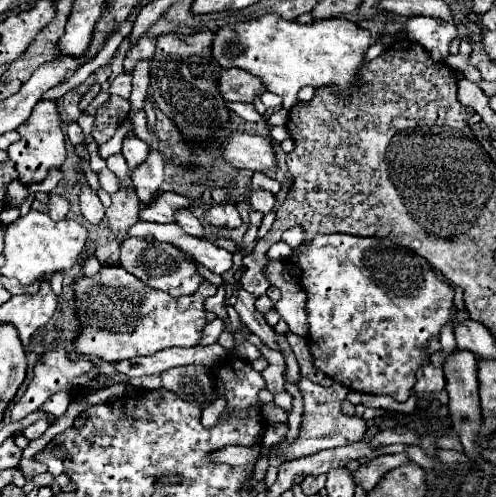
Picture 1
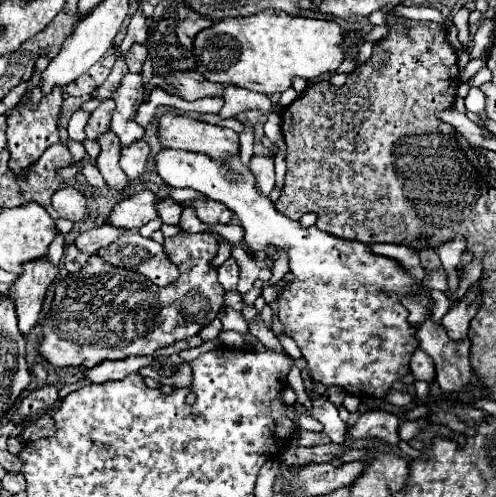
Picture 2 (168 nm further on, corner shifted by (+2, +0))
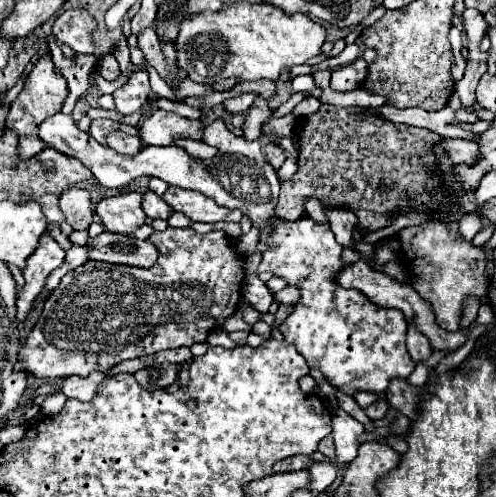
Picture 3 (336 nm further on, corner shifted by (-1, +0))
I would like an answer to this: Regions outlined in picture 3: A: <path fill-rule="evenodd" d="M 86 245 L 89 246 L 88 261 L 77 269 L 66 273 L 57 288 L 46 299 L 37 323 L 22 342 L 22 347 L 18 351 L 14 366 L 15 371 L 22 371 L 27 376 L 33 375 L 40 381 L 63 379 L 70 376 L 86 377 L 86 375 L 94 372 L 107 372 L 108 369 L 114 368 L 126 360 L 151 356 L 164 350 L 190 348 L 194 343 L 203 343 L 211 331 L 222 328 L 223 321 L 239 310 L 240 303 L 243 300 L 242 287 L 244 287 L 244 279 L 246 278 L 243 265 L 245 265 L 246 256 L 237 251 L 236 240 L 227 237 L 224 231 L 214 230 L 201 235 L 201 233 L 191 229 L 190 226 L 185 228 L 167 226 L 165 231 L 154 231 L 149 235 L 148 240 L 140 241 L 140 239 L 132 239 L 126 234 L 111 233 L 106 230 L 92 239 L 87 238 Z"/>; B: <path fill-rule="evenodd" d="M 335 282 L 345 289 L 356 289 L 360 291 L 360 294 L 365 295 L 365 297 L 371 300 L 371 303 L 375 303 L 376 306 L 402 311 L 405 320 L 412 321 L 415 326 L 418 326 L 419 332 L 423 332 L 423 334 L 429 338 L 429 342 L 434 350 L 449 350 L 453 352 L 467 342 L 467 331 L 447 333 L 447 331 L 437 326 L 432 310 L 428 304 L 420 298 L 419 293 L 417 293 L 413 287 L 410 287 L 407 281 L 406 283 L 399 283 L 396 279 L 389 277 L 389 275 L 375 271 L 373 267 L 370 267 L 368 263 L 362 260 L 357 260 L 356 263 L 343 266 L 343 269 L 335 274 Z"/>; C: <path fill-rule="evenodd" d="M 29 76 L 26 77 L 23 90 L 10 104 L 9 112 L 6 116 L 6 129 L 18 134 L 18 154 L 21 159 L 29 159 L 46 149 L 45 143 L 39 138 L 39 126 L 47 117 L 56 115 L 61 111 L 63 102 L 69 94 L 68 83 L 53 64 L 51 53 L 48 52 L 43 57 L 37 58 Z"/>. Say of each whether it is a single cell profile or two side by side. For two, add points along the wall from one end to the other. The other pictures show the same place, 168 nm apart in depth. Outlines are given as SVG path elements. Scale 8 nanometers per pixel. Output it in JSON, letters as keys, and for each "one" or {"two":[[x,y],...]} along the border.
{"A":{"two":[[147,240],[154,246],[157,252],[154,262],[148,267],[88,260]]},"B":"one","C":"one"}

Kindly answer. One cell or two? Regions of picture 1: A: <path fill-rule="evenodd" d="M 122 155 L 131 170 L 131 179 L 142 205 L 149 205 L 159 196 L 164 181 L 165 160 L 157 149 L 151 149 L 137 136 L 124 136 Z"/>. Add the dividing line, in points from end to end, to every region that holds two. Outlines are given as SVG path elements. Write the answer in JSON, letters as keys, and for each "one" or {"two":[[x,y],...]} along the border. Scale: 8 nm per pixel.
{"A":{"two":[[151,150],[145,156],[144,161],[131,170]]}}

